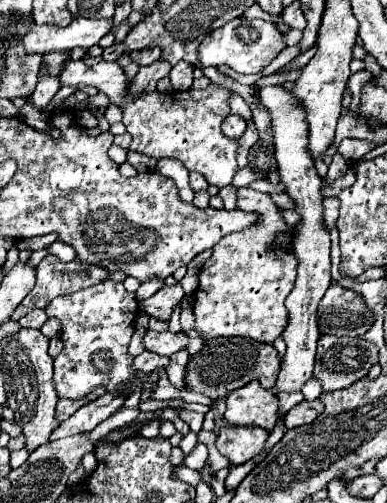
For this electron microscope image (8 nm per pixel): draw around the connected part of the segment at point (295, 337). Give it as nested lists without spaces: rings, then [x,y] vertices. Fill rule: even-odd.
[[[269,85],[259,91],[261,101],[271,111],[273,119],[273,133],[275,133],[275,159],[279,165],[281,183],[285,185],[285,193],[295,201],[295,211],[301,217],[301,223],[295,227],[293,235],[293,253],[299,261],[297,267],[297,281],[289,297],[285,299],[287,307],[287,325],[283,329],[283,341],[287,351],[283,355],[281,373],[277,377],[275,389],[277,391],[301,391],[301,387],[311,379],[313,363],[315,363],[315,347],[319,339],[317,329],[317,305],[319,299],[325,295],[327,287],[331,285],[331,239],[329,231],[325,229],[323,219],[323,195],[321,195],[321,177],[307,155],[307,123],[303,123],[303,111],[291,103],[291,93],[285,87]]]

